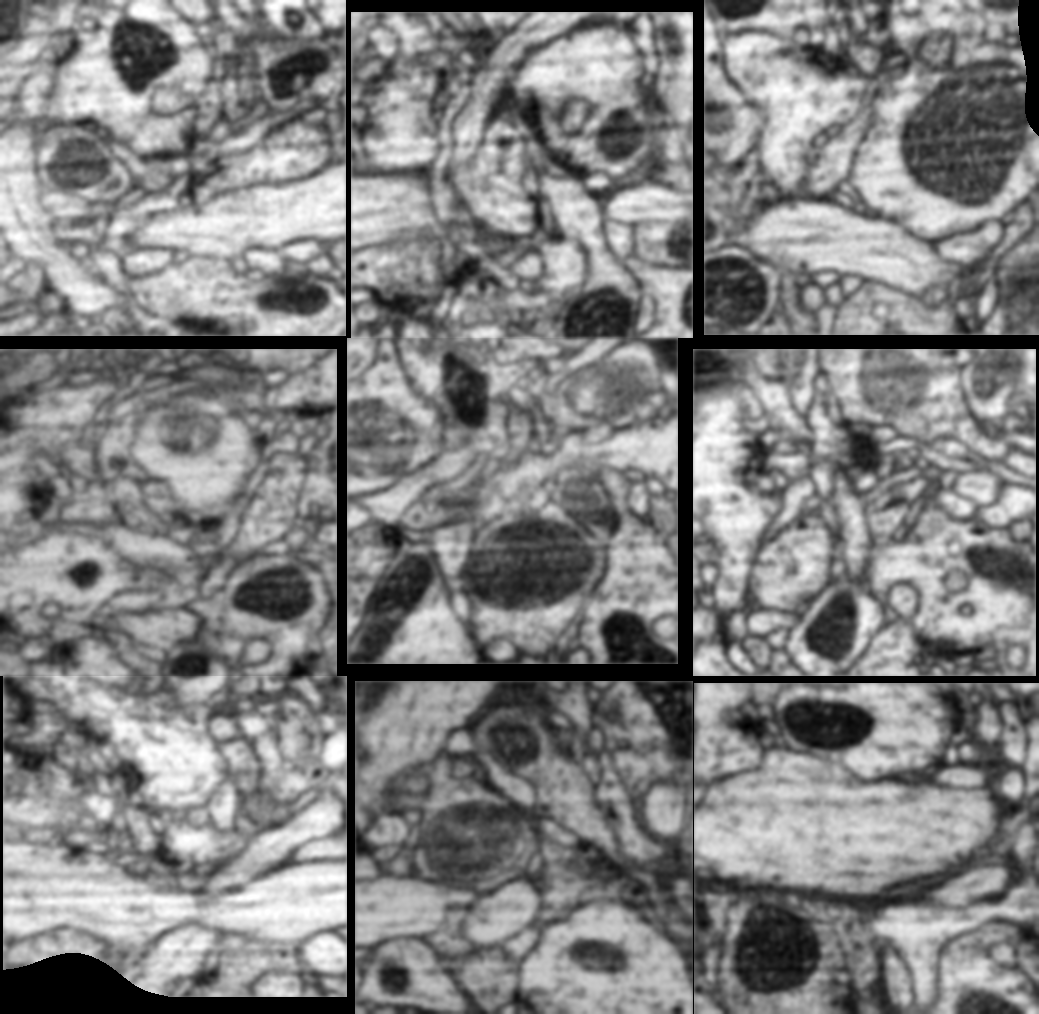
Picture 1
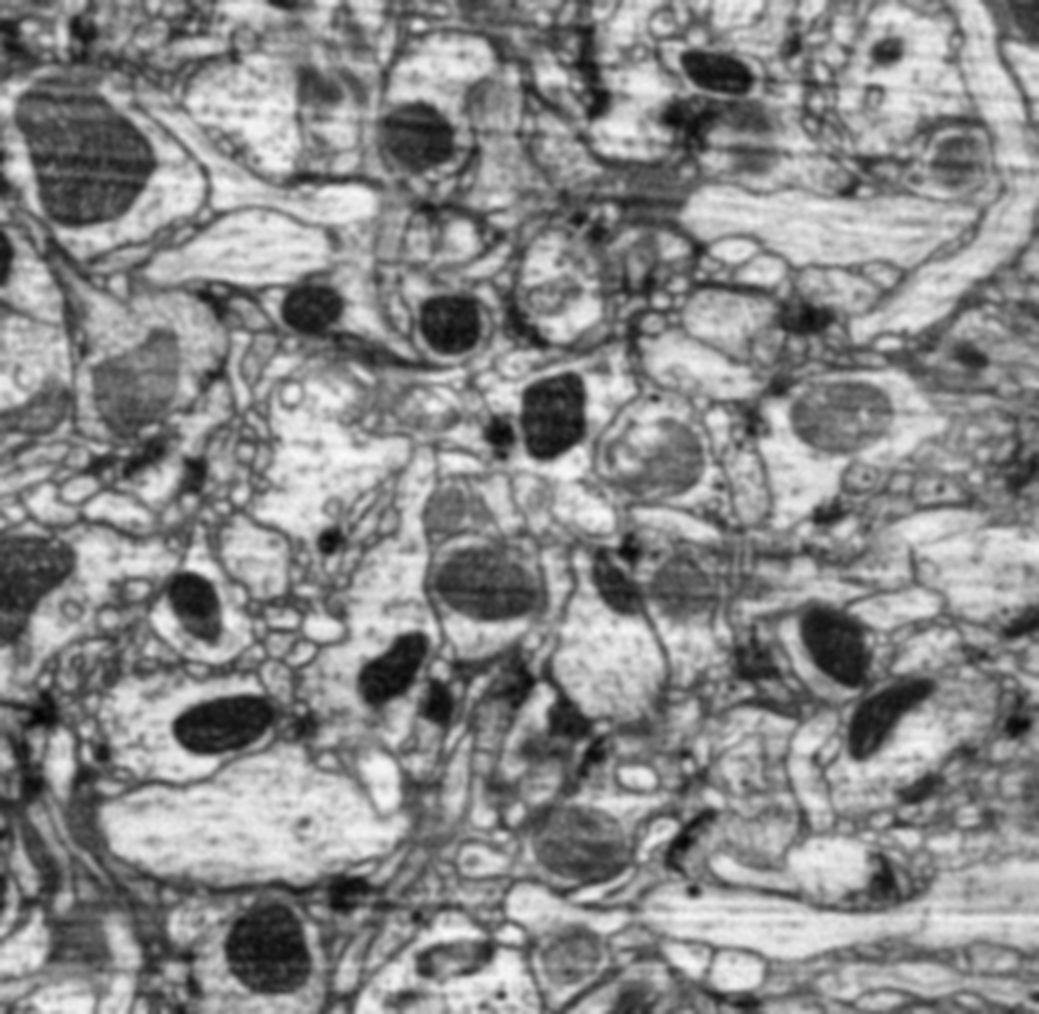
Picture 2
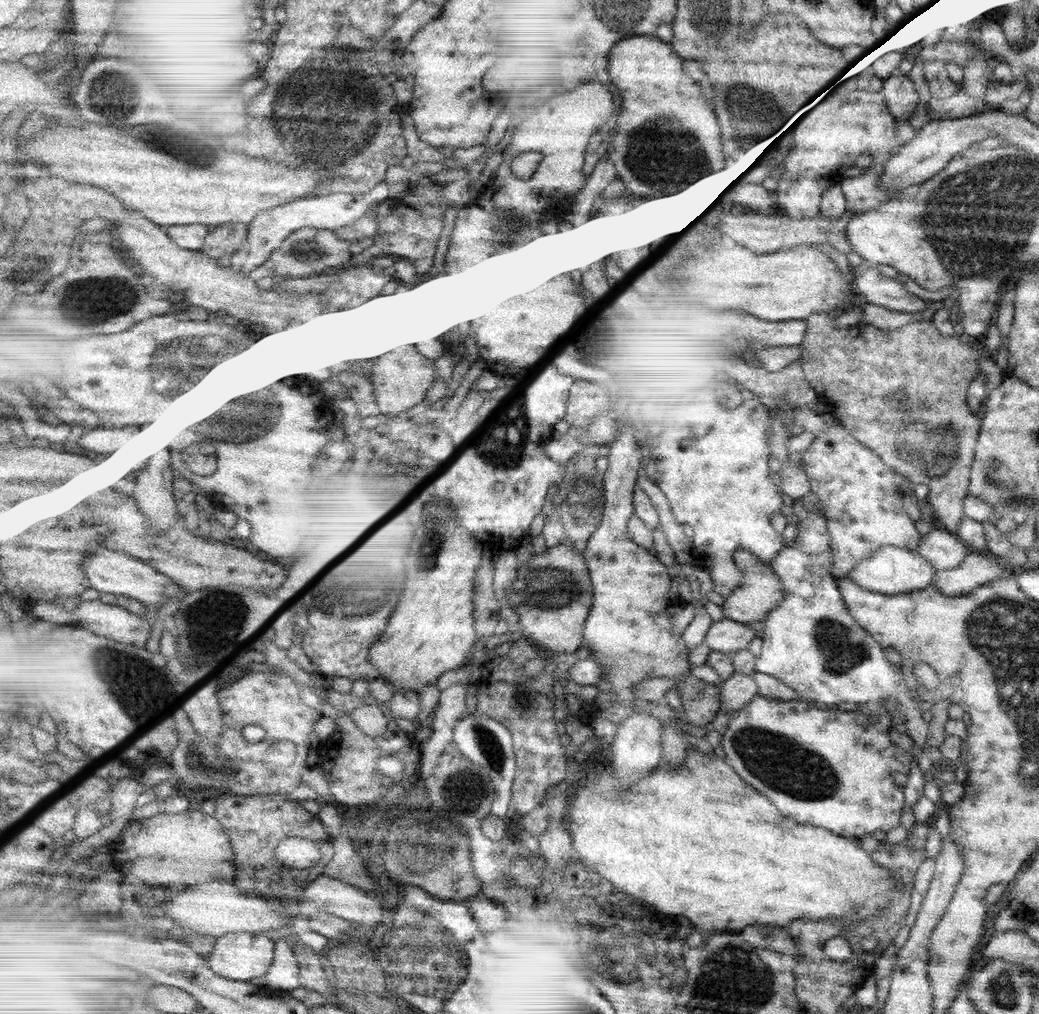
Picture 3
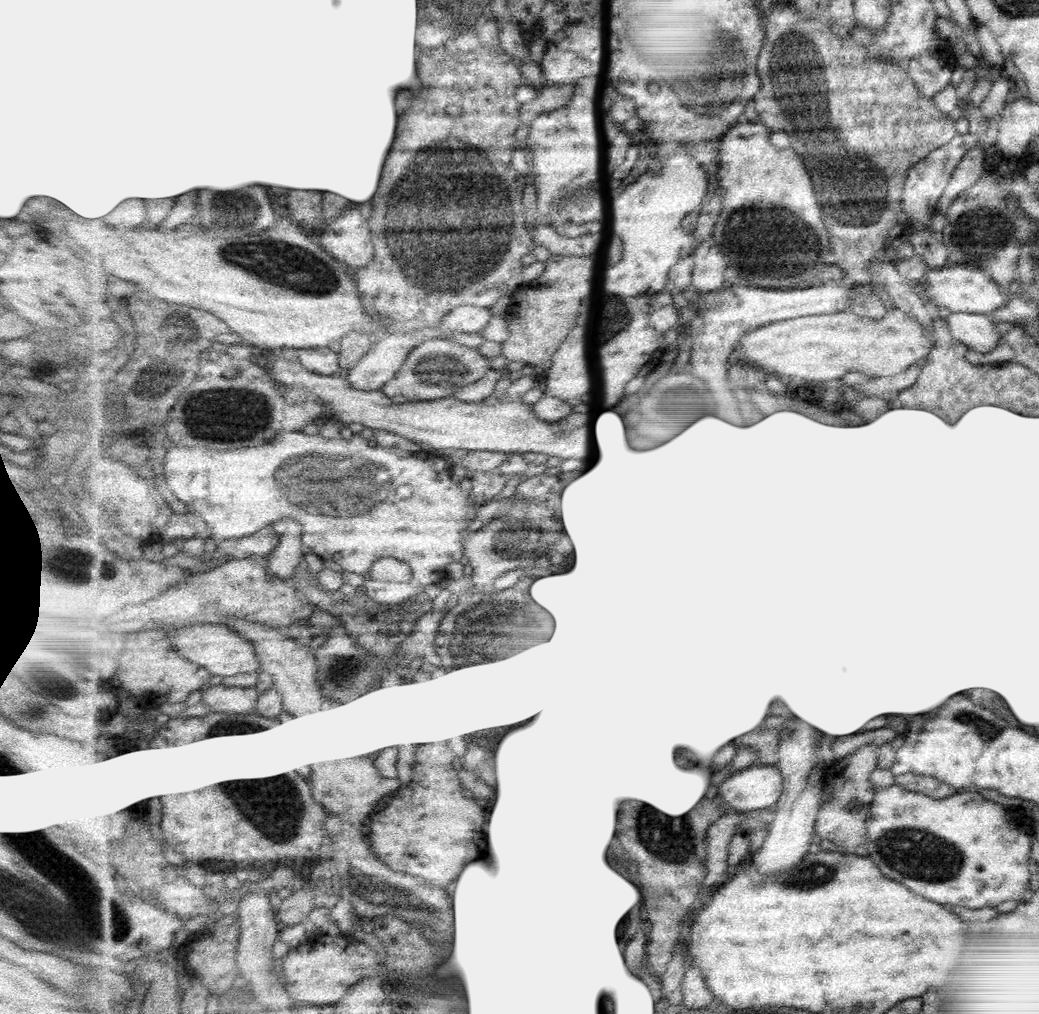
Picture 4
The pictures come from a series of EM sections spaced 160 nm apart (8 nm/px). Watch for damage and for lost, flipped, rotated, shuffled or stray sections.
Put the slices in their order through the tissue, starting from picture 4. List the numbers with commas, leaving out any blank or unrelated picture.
4, 3, 2, 1

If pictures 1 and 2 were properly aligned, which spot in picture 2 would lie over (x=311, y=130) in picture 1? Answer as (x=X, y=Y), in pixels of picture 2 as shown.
(x=725, y=135)

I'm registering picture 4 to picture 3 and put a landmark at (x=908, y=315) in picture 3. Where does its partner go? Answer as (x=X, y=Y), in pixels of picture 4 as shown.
(x=1014, y=361)

